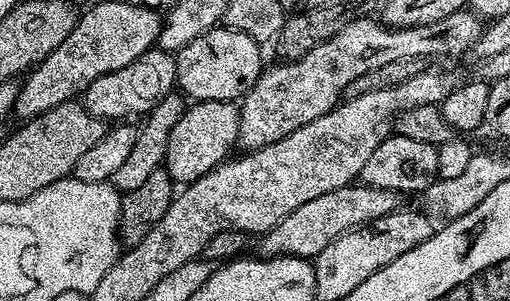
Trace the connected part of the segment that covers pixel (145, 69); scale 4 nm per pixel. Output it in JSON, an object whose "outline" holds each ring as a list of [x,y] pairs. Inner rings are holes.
{"outline":[[[153,49],[142,53],[128,65],[105,73],[92,81],[82,94],[84,108],[94,117],[105,121],[124,121],[128,115],[144,117],[176,87],[176,57],[171,51]]]}

